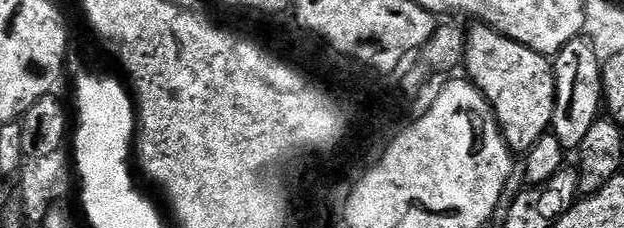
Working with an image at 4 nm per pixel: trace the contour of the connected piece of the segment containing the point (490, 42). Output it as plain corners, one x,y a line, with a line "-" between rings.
473,23
468,26
465,39
465,56
463,69
468,80
476,85
477,90
489,100
489,106
493,108
493,114
497,116
497,122
501,124
501,133
505,136
505,142
514,154
524,155
539,141
544,133
550,132
553,124
553,112
556,103
556,75
554,62
541,53
531,51
531,47
523,47
515,43
510,37
491,28
484,23

